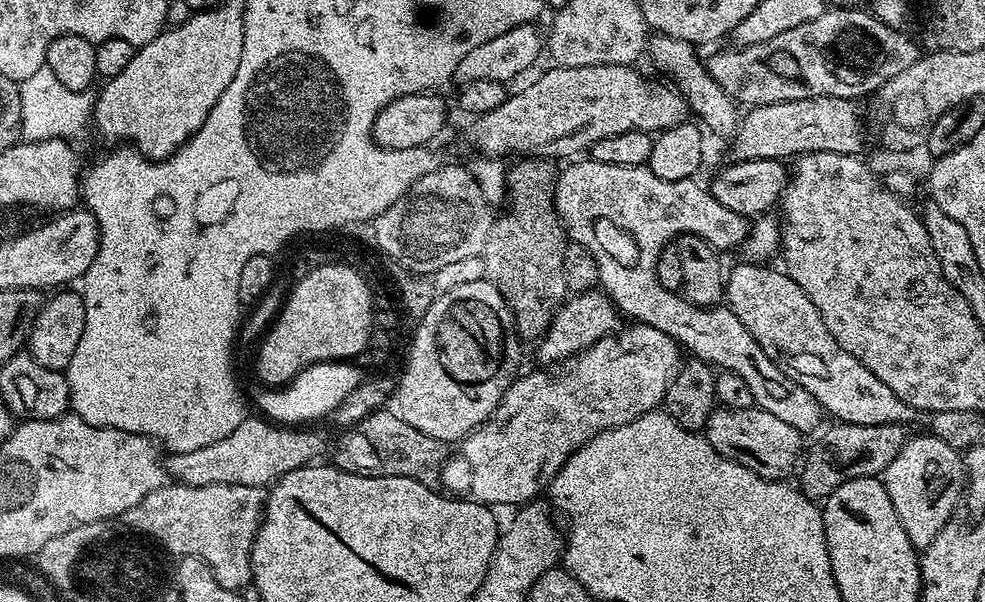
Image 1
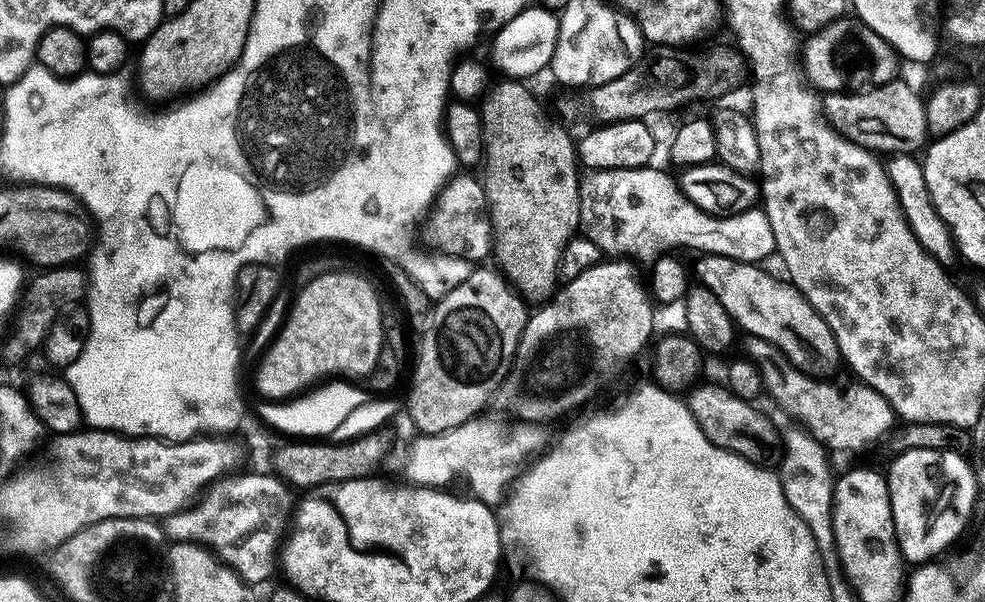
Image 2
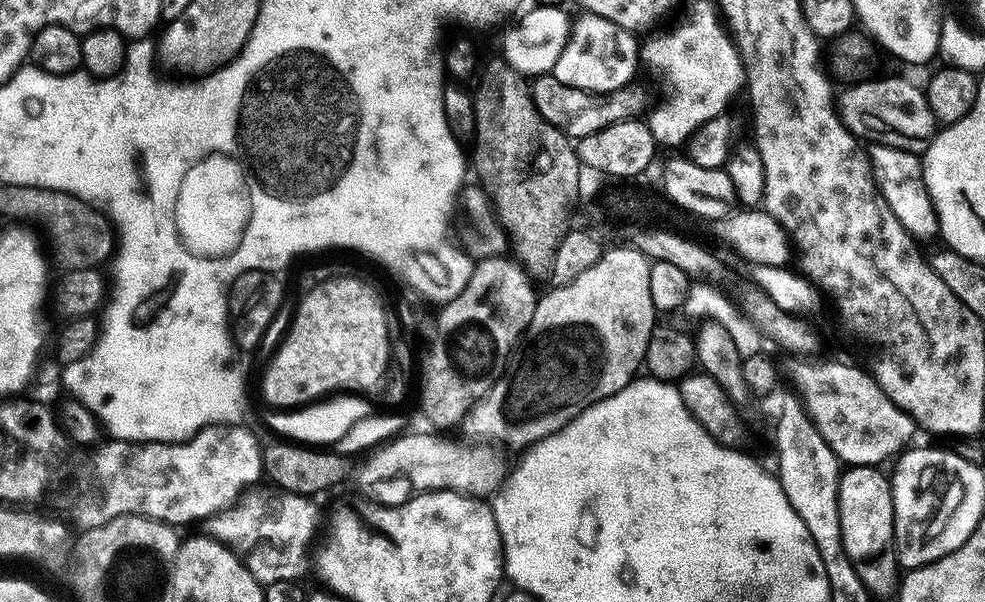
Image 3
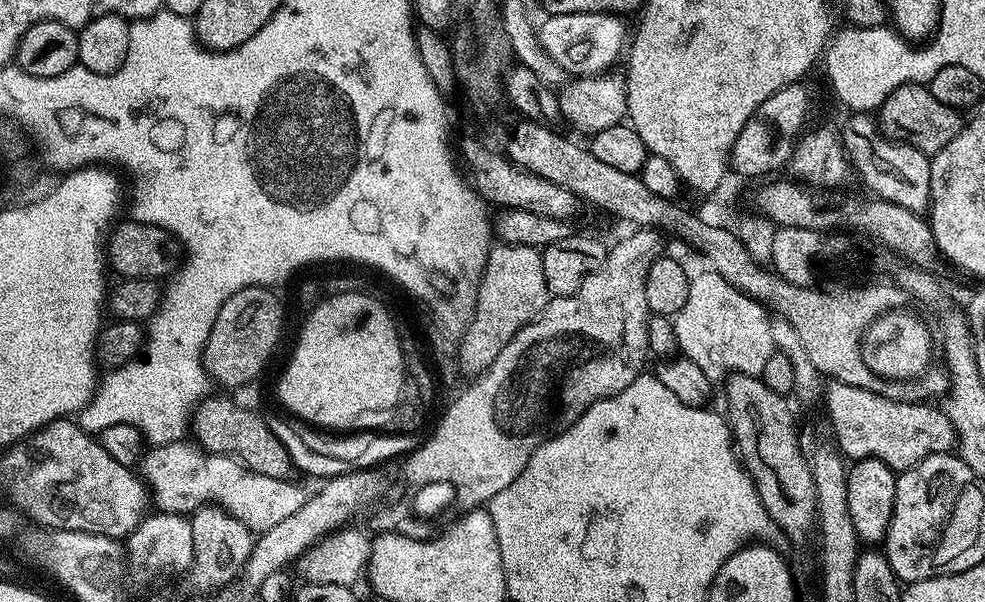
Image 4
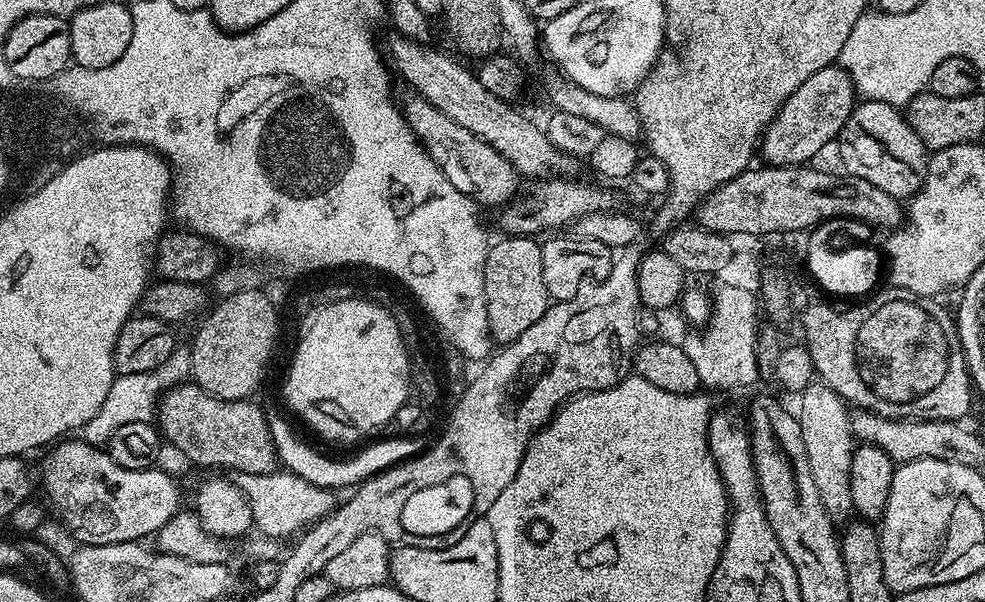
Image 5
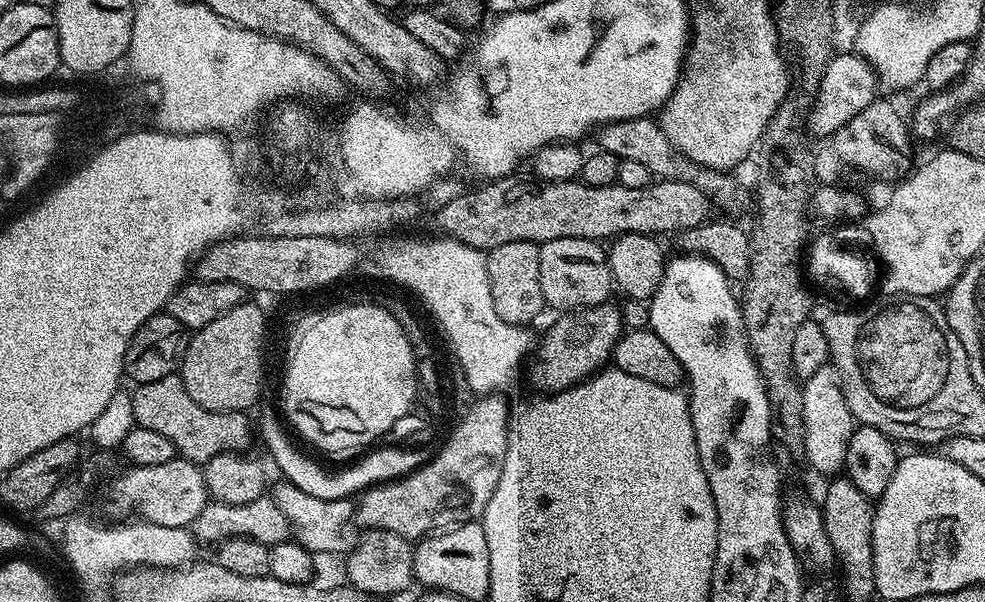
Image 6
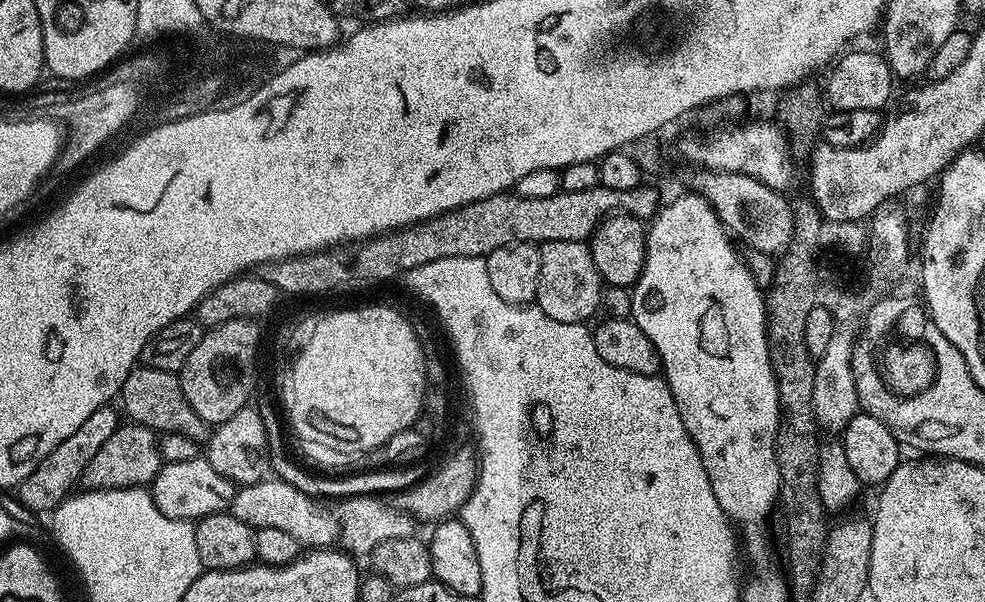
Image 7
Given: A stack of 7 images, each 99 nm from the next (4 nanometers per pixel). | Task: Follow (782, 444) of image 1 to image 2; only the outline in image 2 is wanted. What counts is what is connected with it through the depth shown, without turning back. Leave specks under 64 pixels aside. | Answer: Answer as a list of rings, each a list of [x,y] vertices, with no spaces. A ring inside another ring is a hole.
[[[697,383],[686,396],[690,414],[694,418],[694,422],[698,422],[702,434],[706,434],[706,438],[710,438],[710,442],[714,446],[738,454],[752,464],[771,465],[773,463],[771,460],[777,459],[782,448],[781,433],[776,433],[771,418],[763,416],[756,409],[755,403],[738,398],[723,383],[704,383]]]

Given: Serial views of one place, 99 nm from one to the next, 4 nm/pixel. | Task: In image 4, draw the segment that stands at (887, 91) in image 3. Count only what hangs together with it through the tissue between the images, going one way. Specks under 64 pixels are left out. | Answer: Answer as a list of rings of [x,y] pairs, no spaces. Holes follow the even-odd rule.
[[[903,84],[898,90],[891,92],[882,102],[874,119],[880,132],[887,140],[895,140],[898,144],[909,144],[924,152],[929,158],[936,155],[946,142],[950,142],[959,134],[962,127],[961,113],[955,108],[938,102],[934,94],[923,84]]]

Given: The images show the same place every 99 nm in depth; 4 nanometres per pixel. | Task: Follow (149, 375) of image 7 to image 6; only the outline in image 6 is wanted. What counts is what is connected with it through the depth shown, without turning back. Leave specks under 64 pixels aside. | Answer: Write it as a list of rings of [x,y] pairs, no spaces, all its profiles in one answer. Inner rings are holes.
[[[179,375],[158,378],[158,382],[138,384],[131,389],[132,409],[136,424],[146,430],[155,430],[174,442],[177,453],[194,464],[205,465],[210,458],[223,452],[244,450],[254,440],[254,428],[248,425],[244,412],[215,412],[206,410],[186,394]]]

